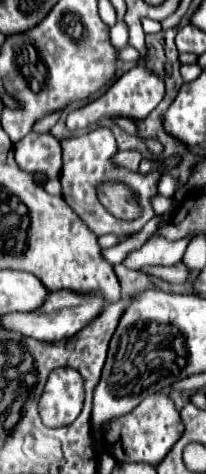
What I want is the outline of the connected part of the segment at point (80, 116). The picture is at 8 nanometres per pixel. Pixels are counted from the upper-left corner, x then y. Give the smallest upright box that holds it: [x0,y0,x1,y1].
[67,65,165,131]

